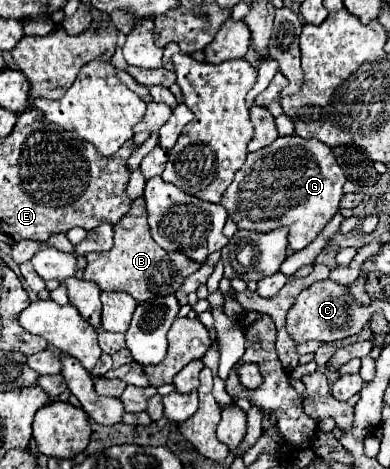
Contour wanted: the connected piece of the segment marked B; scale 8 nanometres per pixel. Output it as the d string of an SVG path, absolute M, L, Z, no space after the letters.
M138 196L132 202L128 216L114 226L114 248L110 252L90 252L86 254L86 270L84 280L96 282L106 292L126 292L134 296L138 304L152 300L156 296L176 294L182 282L194 274L202 264L196 264L192 258L182 252L166 252L162 250L150 236L150 228L146 222L144 198Z

